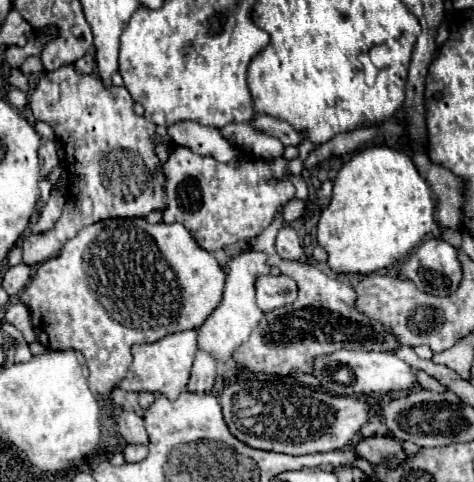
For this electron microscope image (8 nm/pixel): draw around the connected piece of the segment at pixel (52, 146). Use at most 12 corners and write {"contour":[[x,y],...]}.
{"contour":[[42,138],[40,172],[48,176],[58,164],[58,142]]}

